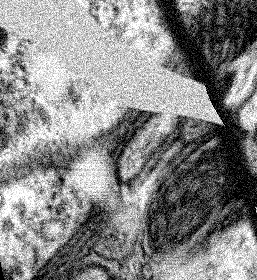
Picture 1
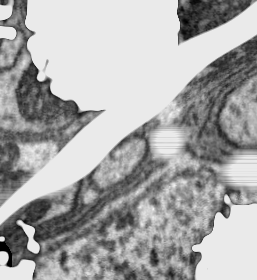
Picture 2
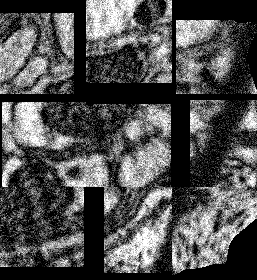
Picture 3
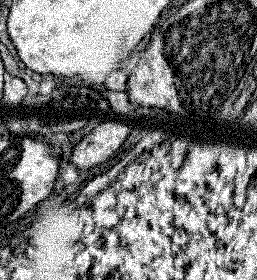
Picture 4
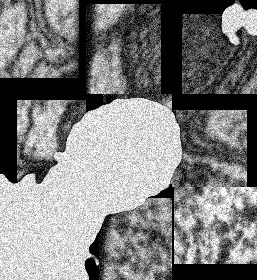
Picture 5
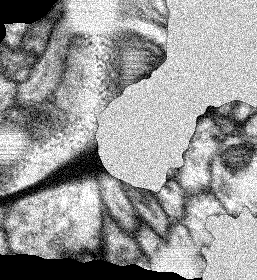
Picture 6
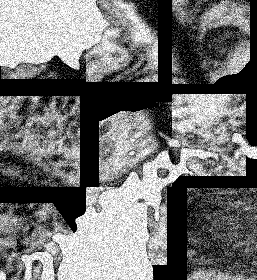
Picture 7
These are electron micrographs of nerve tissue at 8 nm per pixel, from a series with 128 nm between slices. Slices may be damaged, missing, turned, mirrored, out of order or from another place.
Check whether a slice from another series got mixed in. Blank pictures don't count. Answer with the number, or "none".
6

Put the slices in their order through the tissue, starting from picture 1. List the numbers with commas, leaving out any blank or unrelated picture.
1, 3, 2, 4, 5, 7

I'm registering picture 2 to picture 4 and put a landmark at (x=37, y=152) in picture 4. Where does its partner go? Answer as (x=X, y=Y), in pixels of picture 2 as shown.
(x=28, y=157)

